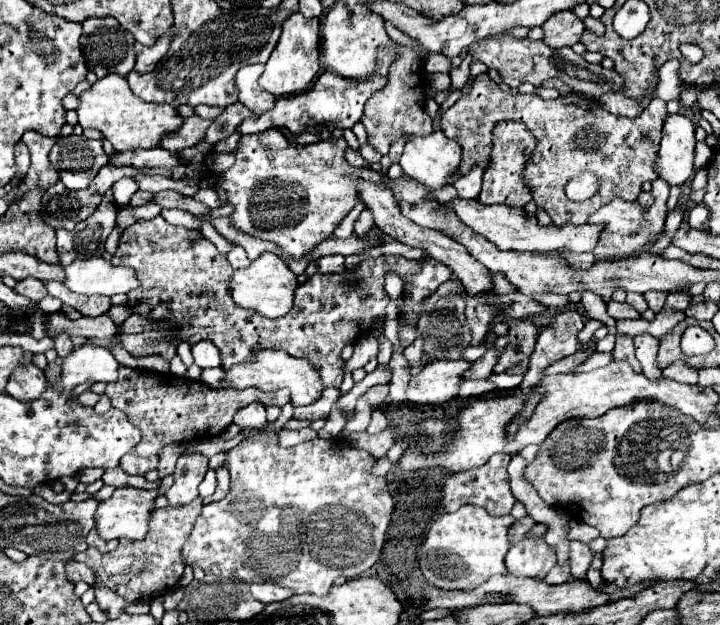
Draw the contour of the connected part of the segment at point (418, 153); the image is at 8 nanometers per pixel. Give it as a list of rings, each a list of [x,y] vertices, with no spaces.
[[[440,129],[426,137],[412,137],[400,157],[404,175],[424,183],[430,191],[442,189],[444,179],[460,167],[460,143],[448,139]]]

